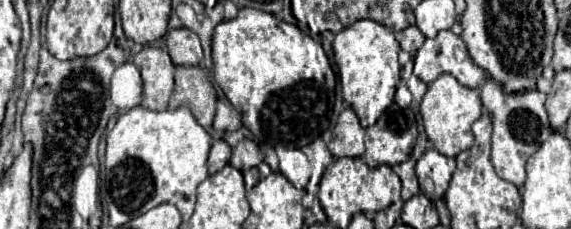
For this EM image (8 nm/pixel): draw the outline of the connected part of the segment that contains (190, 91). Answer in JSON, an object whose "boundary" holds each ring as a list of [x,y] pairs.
{"boundary":[[[201,67],[175,69],[175,93],[169,99],[169,109],[185,105],[207,131],[213,131],[211,123],[215,117],[215,101],[217,93]]]}

